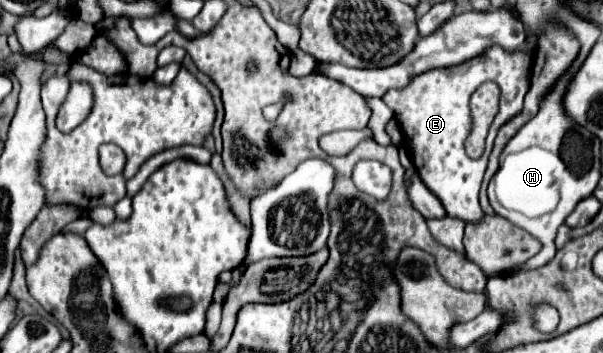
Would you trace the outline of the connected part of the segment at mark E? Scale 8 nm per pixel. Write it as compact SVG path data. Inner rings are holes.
M490 46L490 50L484 50L484 54L480 54L478 58L472 58L472 60L460 64L460 66L440 68L440 70L430 70L430 72L424 72L424 74L420 74L420 76L414 76L412 82L410 82L410 86L406 86L406 88L402 88L402 90L390 90L390 92L382 98L382 100L384 100L384 102L394 110L394 118L400 122L400 126L402 126L402 130L404 130L404 134L406 134L404 144L406 144L406 148L412 152L412 162L414 162L414 166L416 166L416 170L418 170L418 176L422 178L422 182L426 182L426 186L430 186L430 192L432 192L434 196L438 196L438 200L442 202L442 206L446 206L446 216L450 216L450 218L458 218L458 220L462 220L464 224L478 224L478 222L484 218L484 210L480 208L480 202L478 202L478 192L480 192L482 176L484 176L484 170L486 170L486 164L488 164L486 156L490 154L490 144L492 144L492 140L496 138L498 128L504 126L504 122L508 122L510 118L514 118L514 114L520 114L520 110L522 110L522 102L524 102L524 96L526 96L526 92L528 92L528 88L530 88L530 70L532 70L532 56L530 56L530 54L526 54L526 52L522 52L522 50L508 52L508 50L502 50L500 46ZM486 80L496 82L496 84L500 86L500 90L502 90L502 96L500 96L500 112L498 112L498 116L496 116L496 120L494 120L494 124L492 124L492 128L490 128L490 136L488 136L488 142L490 142L490 144L488 144L488 148L486 148L486 152L484 152L484 158L480 158L480 160L470 160L468 154L466 154L466 150L464 150L464 142L466 142L466 138L468 138L468 134L470 134L470 130L472 130L470 96L474 94L474 88L478 88L478 86L480 86L482 82L486 82Z

